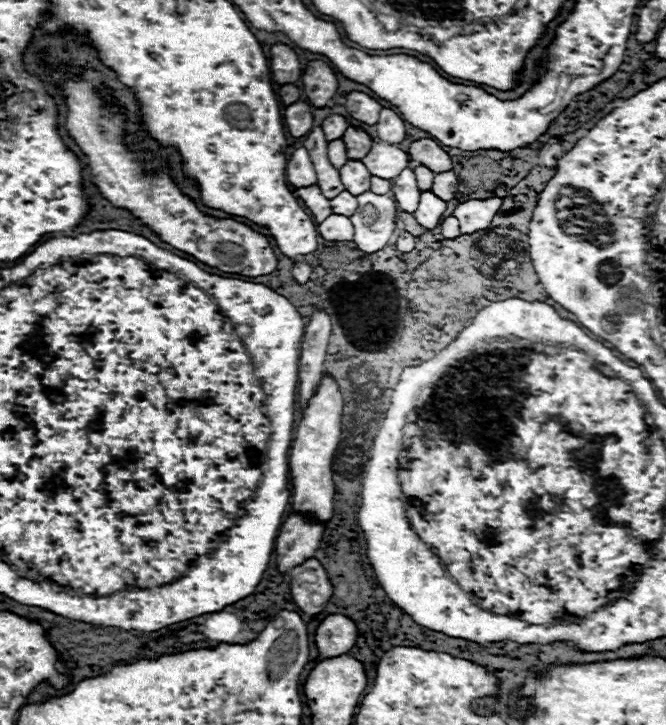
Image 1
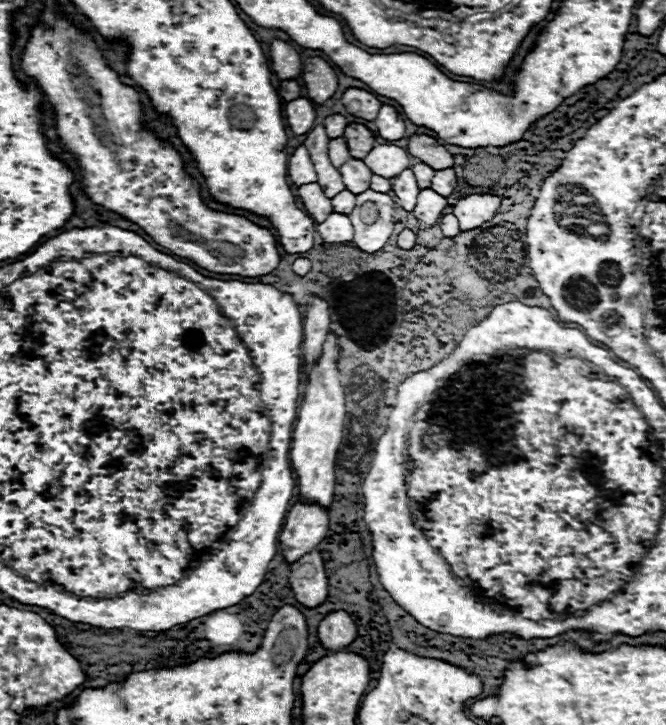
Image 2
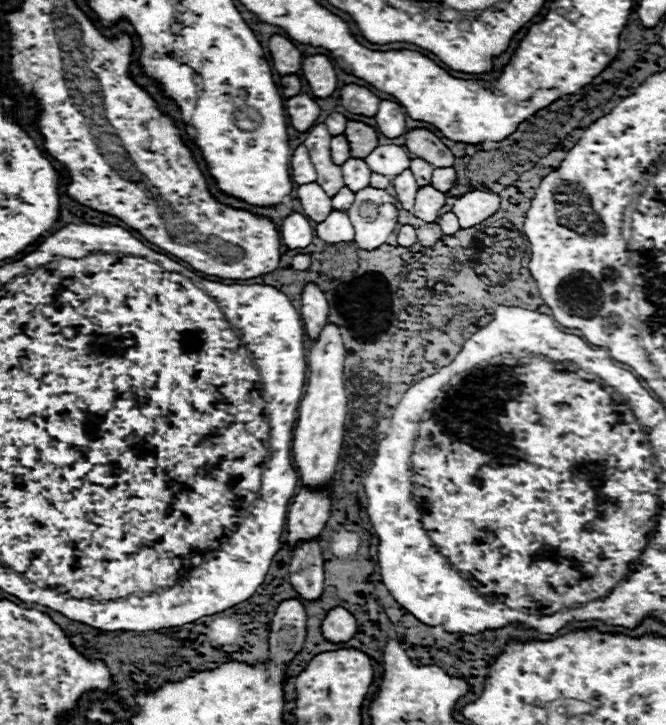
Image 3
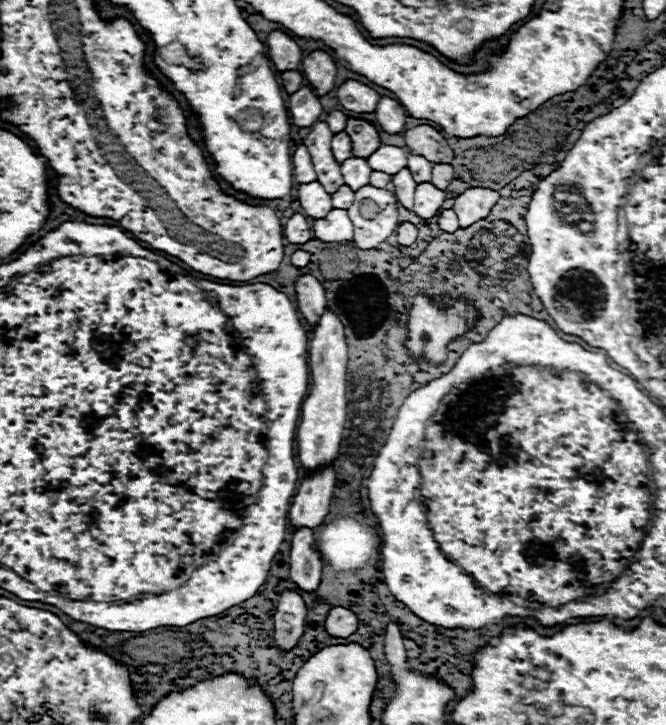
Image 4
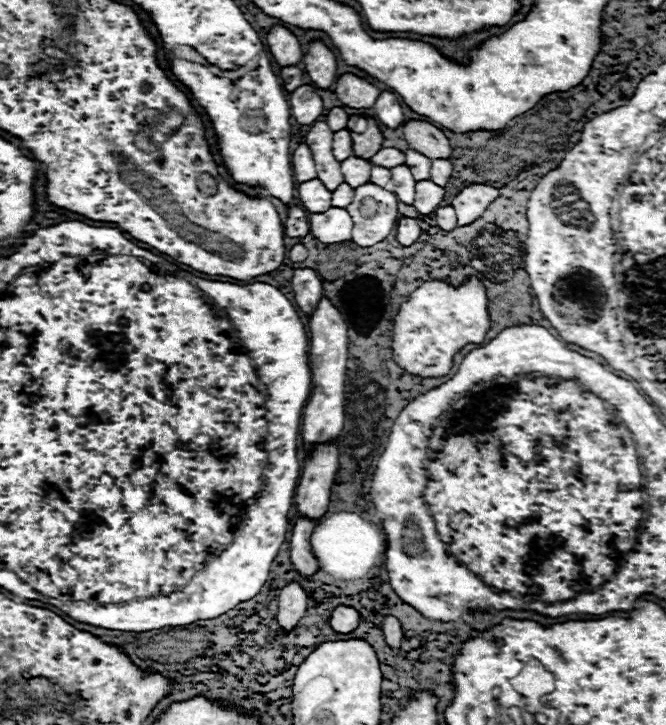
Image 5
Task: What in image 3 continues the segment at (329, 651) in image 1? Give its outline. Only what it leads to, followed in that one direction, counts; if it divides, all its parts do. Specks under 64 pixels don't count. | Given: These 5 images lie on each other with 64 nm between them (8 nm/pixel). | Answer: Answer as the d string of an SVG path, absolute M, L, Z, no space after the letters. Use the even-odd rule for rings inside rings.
M340 606L332 608L322 622L322 634L330 642L346 642L356 632L358 632L358 626L356 626L354 614L350 614L346 608L340 608Z

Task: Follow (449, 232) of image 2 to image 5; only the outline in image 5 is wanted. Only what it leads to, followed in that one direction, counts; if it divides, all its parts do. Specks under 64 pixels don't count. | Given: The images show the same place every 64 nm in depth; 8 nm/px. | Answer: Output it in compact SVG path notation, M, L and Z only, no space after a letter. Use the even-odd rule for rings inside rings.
M442 206L442 208L436 208L436 220L438 220L438 226L442 230L452 230L456 228L456 214L454 214L454 208L452 206Z

